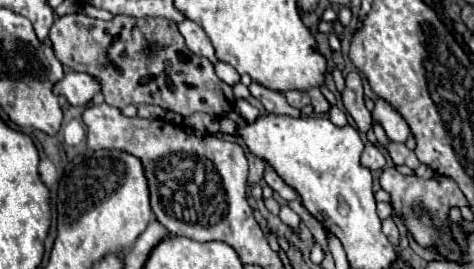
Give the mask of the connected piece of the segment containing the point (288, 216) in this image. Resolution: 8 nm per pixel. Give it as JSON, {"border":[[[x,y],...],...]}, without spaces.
{"border":[[[285,205],[285,207],[281,207],[279,219],[281,219],[285,225],[289,225],[295,233],[299,233],[299,223],[301,223],[301,219],[299,219],[299,215],[297,215],[295,211],[291,211],[287,205]]]}

